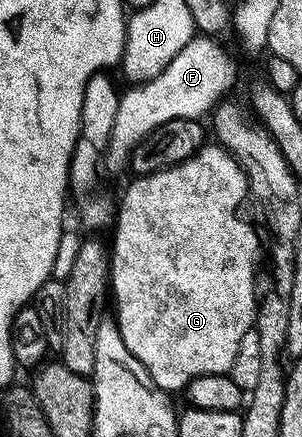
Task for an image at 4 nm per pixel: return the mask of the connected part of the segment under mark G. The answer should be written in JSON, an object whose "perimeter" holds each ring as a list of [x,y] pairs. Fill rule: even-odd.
{"perimeter":[[[207,144],[195,157],[180,163],[171,169],[160,171],[156,175],[148,175],[131,180],[126,194],[122,197],[122,205],[116,209],[116,228],[114,233],[114,245],[112,243],[112,264],[110,276],[112,278],[112,301],[118,308],[116,320],[120,335],[124,335],[124,343],[128,351],[144,363],[148,375],[157,383],[164,392],[171,395],[186,391],[194,380],[202,376],[224,376],[232,371],[232,363],[236,363],[236,355],[240,355],[240,343],[244,335],[255,332],[258,320],[258,256],[263,256],[264,241],[258,238],[258,233],[242,218],[242,208],[248,205],[250,195],[250,184],[246,178],[246,172],[237,157],[227,153],[225,149],[217,144]]]}

